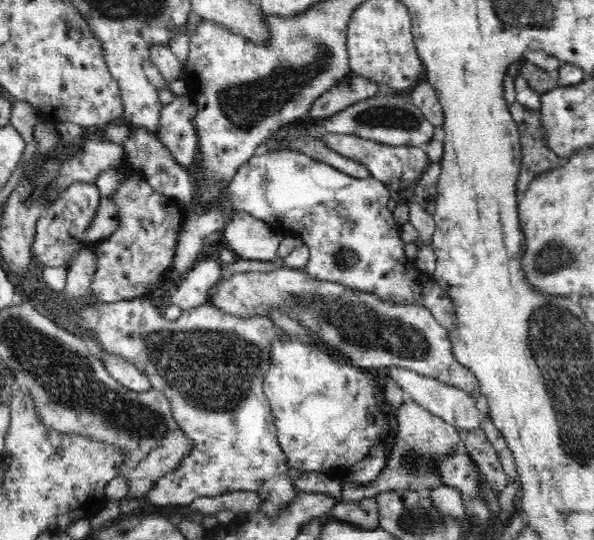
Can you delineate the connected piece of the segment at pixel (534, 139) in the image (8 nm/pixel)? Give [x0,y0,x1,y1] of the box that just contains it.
[510,101,562,197]

